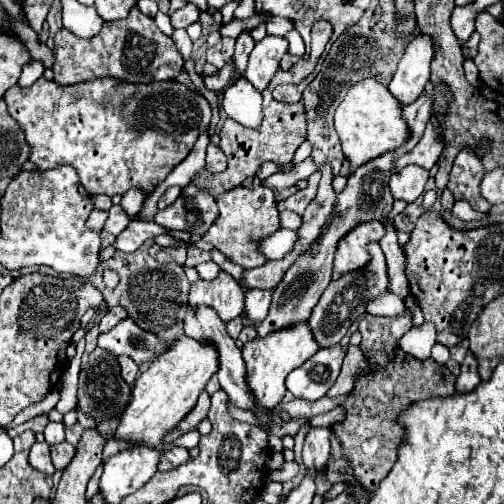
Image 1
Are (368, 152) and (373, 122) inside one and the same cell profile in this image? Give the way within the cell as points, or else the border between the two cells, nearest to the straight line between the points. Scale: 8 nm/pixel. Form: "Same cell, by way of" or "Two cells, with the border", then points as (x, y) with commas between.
Same cell, by way of (369, 137)

